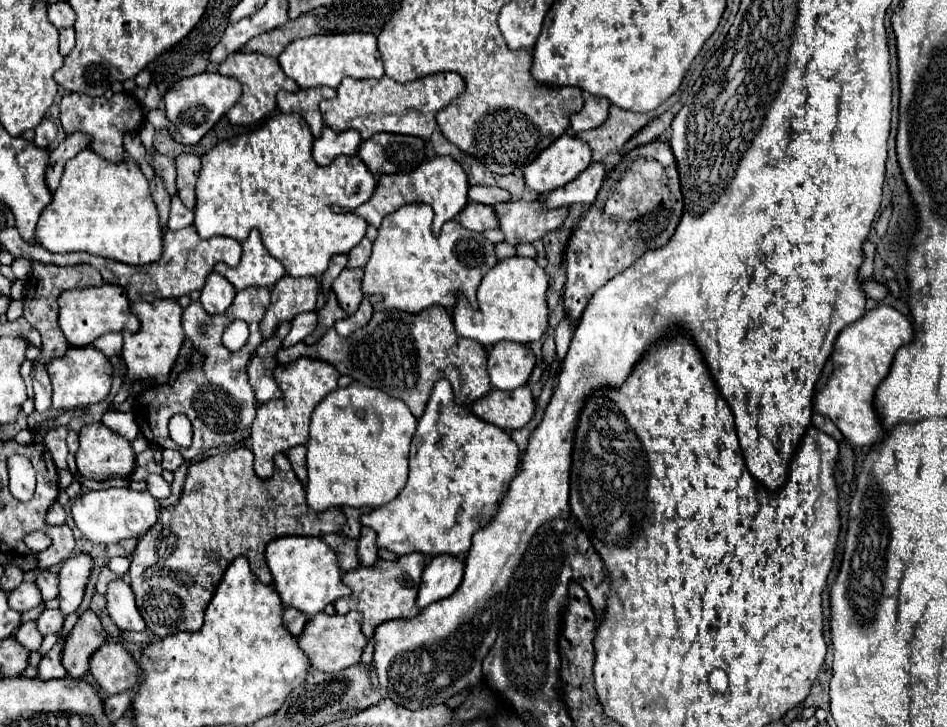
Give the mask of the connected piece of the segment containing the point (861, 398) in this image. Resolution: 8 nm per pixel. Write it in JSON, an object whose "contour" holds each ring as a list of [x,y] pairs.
{"contour":[[[884,303],[866,311],[858,321],[844,327],[832,351],[834,371],[814,397],[814,411],[828,417],[850,443],[864,447],[874,445],[882,437],[882,425],[878,421],[878,413],[874,411],[874,393],[882,379],[888,375],[894,353],[912,339],[914,327],[910,319]]]}

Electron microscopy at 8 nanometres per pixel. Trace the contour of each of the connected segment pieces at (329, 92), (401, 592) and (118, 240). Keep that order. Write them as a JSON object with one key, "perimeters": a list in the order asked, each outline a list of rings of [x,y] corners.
{"perimeters":[[[[320,85],[320,87],[300,89],[296,93],[280,91],[278,97],[276,97],[276,101],[278,101],[280,111],[284,111],[284,113],[294,113],[294,111],[300,113],[306,119],[306,123],[310,125],[314,137],[318,139],[322,135],[322,127],[324,127],[318,103],[322,99],[332,99],[332,97],[336,97],[336,89]]],[[[408,553],[396,561],[380,559],[372,567],[358,567],[354,571],[344,573],[342,581],[352,589],[352,597],[348,597],[350,609],[356,609],[364,615],[362,629],[364,629],[364,635],[368,637],[368,643],[361,655],[363,663],[370,664],[372,662],[375,645],[374,631],[380,623],[390,621],[390,619],[410,619],[420,613],[420,609],[416,605],[416,597],[418,597],[418,585],[420,585],[424,567],[426,567],[424,555]]],[[[92,149],[80,151],[74,159],[66,163],[64,175],[60,179],[58,189],[52,195],[52,201],[40,213],[40,219],[36,225],[36,237],[40,245],[50,253],[84,251],[84,253],[114,259],[126,265],[156,263],[164,251],[164,245],[162,245],[164,229],[160,229],[160,215],[156,209],[156,203],[152,201],[148,179],[140,171],[138,163],[130,159],[112,163],[98,157]]]]}

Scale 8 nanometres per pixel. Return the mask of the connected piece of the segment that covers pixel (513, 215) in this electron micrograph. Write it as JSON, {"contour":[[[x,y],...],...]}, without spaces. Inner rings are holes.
{"contour":[[[506,201],[494,205],[500,229],[510,245],[534,243],[554,231],[568,215],[568,207],[544,209],[542,201]]]}

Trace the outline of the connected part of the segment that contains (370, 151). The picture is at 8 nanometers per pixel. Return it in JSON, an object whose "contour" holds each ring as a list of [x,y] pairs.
{"contour":[[[376,133],[360,145],[358,157],[376,177],[384,173],[408,173],[426,161],[426,141],[412,135]]]}

